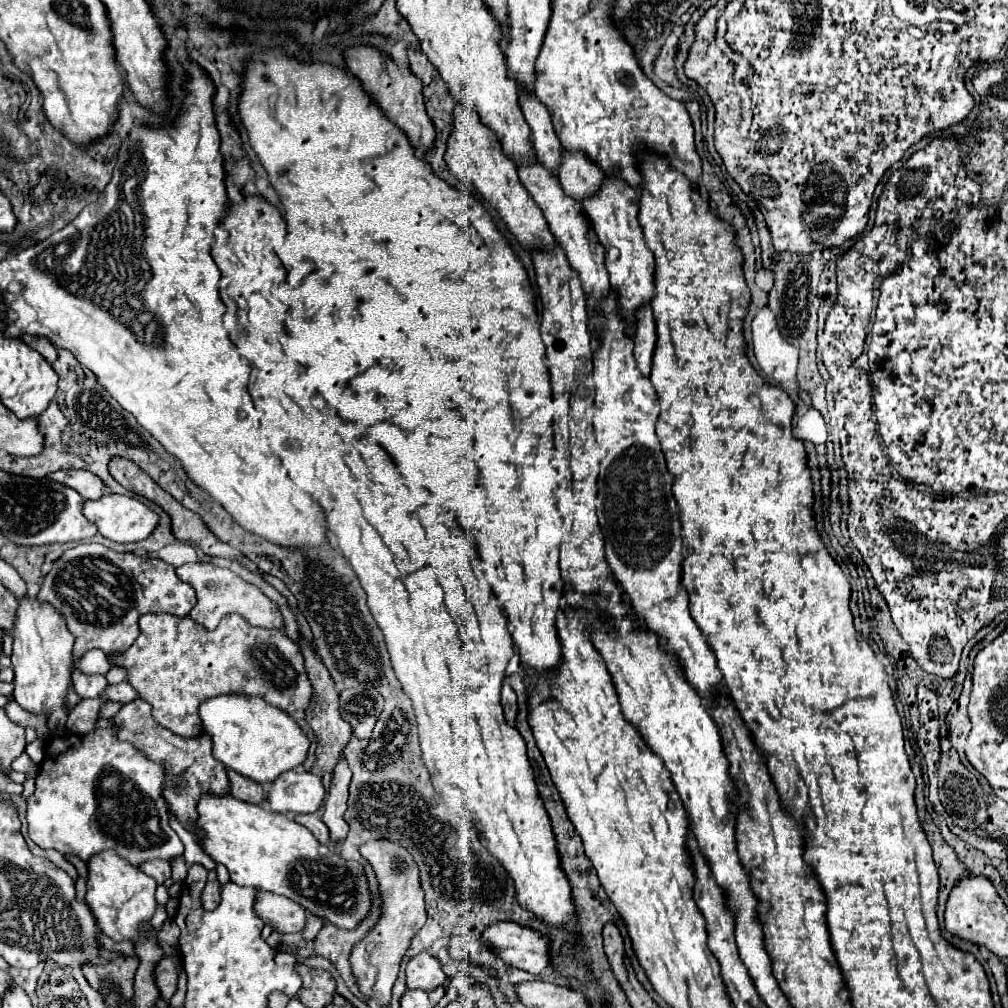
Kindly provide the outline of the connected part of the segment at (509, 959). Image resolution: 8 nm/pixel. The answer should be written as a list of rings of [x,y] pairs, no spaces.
[[[499,922],[483,930],[483,940],[511,966],[521,968],[529,974],[541,974],[549,962],[549,938],[533,928]]]

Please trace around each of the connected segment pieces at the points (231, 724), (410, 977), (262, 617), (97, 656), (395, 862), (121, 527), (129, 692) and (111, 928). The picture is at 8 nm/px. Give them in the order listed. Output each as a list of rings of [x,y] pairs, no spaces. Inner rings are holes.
[[[223,694],[217,698],[209,698],[207,702],[201,704],[199,716],[205,724],[207,734],[213,738],[213,756],[225,764],[225,768],[239,772],[241,776],[249,776],[255,782],[273,782],[279,774],[293,770],[295,766],[303,764],[307,758],[309,750],[309,738],[305,732],[299,728],[299,724],[285,714],[283,710],[267,704],[263,698],[251,698],[243,694]]]
[[[423,952],[409,960],[407,964],[407,988],[421,988],[421,990],[435,990],[437,986],[445,984],[447,976],[441,970],[441,964],[435,956]]]
[[[195,562],[195,564],[183,564],[183,566],[179,566],[177,568],[177,576],[183,582],[187,582],[187,584],[193,586],[193,590],[197,594],[197,604],[191,610],[189,618],[195,620],[197,624],[203,624],[205,630],[213,630],[219,624],[219,620],[225,614],[231,614],[231,612],[243,616],[253,626],[277,628],[277,630],[281,630],[285,626],[283,624],[283,616],[281,616],[277,604],[271,598],[267,598],[257,586],[245,582],[239,574],[231,572],[229,568],[219,568],[219,566],[211,564],[211,562]],[[211,604],[227,604],[227,608],[225,606],[223,608],[217,608],[217,606],[211,608]],[[201,606],[205,608],[205,612],[201,612],[203,610]],[[211,610],[215,610],[215,612],[211,612]]]
[[[99,649],[86,652],[77,663],[75,662],[75,666],[78,670],[87,675],[105,675],[112,667],[105,654]]]
[[[377,838],[369,840],[361,846],[361,854],[371,862],[383,896],[383,916],[377,926],[369,932],[365,940],[361,940],[351,952],[351,968],[357,978],[359,990],[367,998],[379,1000],[383,1006],[391,1000],[391,988],[399,974],[401,958],[405,956],[411,938],[415,932],[425,924],[427,910],[425,910],[425,894],[419,882],[419,868],[413,862],[413,856],[397,842]]]
[[[105,494],[99,500],[87,500],[83,512],[85,512],[85,518],[91,520],[99,528],[99,534],[113,540],[113,542],[139,542],[139,540],[145,540],[147,536],[153,534],[153,530],[159,524],[159,516],[151,508],[147,508],[137,498],[121,496],[121,494]]]
[[[123,682],[123,684],[117,684],[117,686],[109,686],[107,692],[103,694],[103,698],[113,700],[113,702],[121,702],[121,704],[127,704],[127,702],[137,700],[139,694],[135,692],[135,688],[131,684]]]
[[[103,850],[101,854],[93,854],[93,858],[87,860],[87,904],[93,910],[97,924],[101,932],[115,942],[137,940],[139,926],[147,920],[151,920],[155,912],[155,886],[157,882],[141,872],[139,866],[129,864],[125,858],[121,858],[115,850]]]

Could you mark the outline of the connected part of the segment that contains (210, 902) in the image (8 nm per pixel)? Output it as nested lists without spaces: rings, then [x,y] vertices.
[[[211,870],[209,872],[209,880],[207,880],[207,886],[203,888],[203,908],[205,910],[215,910],[221,902],[221,896],[219,896],[219,882],[217,882],[217,874]]]

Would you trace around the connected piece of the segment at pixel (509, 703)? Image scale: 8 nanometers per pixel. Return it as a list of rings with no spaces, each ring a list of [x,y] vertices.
[[[505,682],[503,692],[501,692],[501,706],[503,706],[503,714],[507,724],[515,726],[515,716],[517,716],[517,696],[513,692],[513,688]]]

